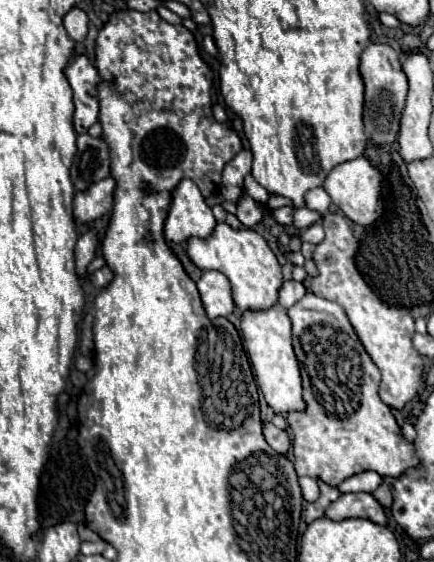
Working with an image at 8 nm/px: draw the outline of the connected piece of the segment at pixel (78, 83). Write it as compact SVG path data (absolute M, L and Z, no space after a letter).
M75 56L69 62L65 76L73 88L75 130L77 134L85 134L89 126L93 126L99 118L99 98L97 98L99 74L87 56Z

